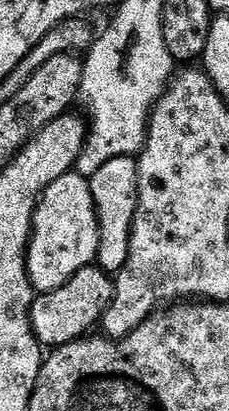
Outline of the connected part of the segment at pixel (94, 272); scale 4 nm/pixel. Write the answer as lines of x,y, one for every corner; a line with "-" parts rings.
93,265
78,269
66,285
58,285
58,289
53,291
39,292
32,300
30,325
41,348
55,349
85,338
91,332
88,330
95,323
97,326
103,320
106,309
112,306
115,288
113,276
107,275
99,265

